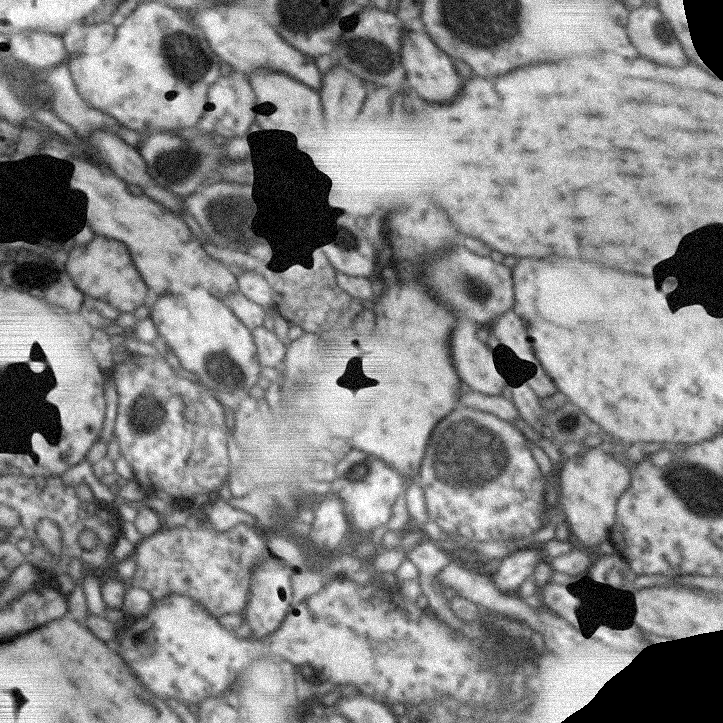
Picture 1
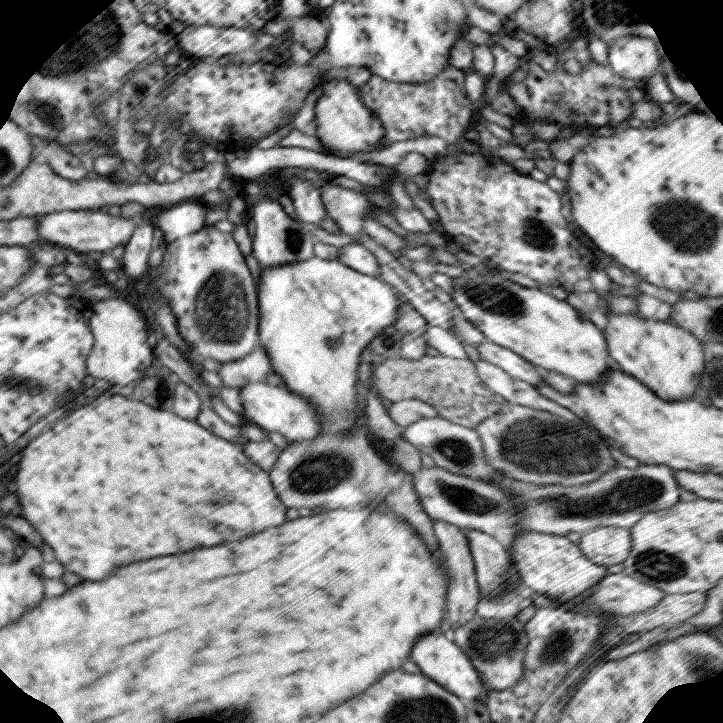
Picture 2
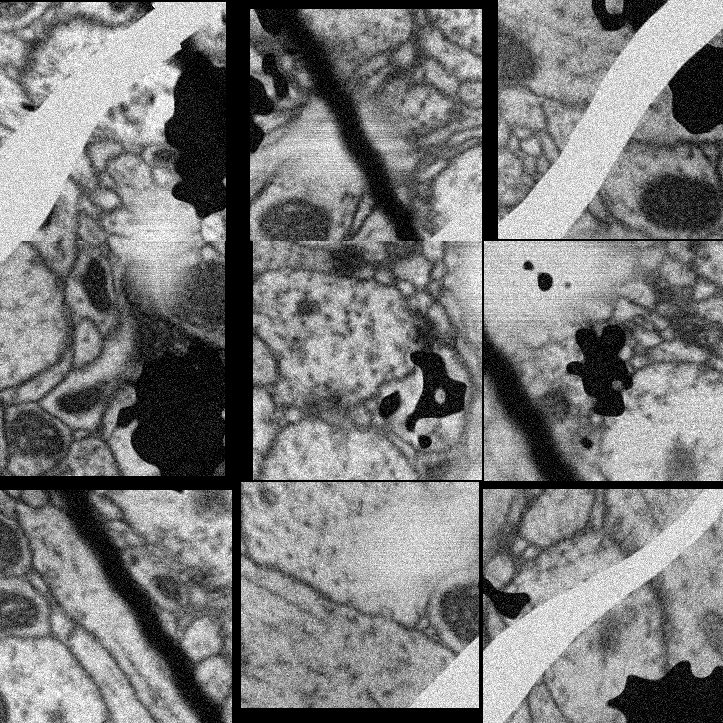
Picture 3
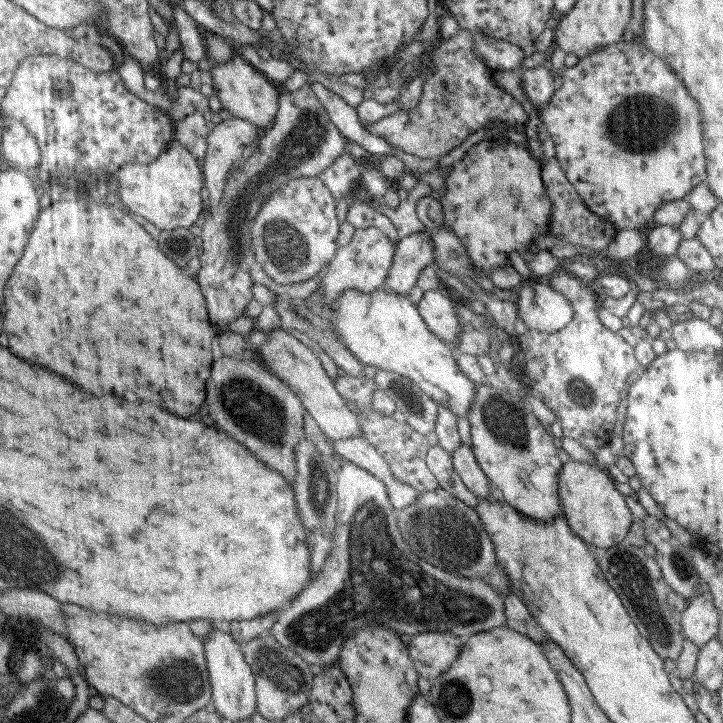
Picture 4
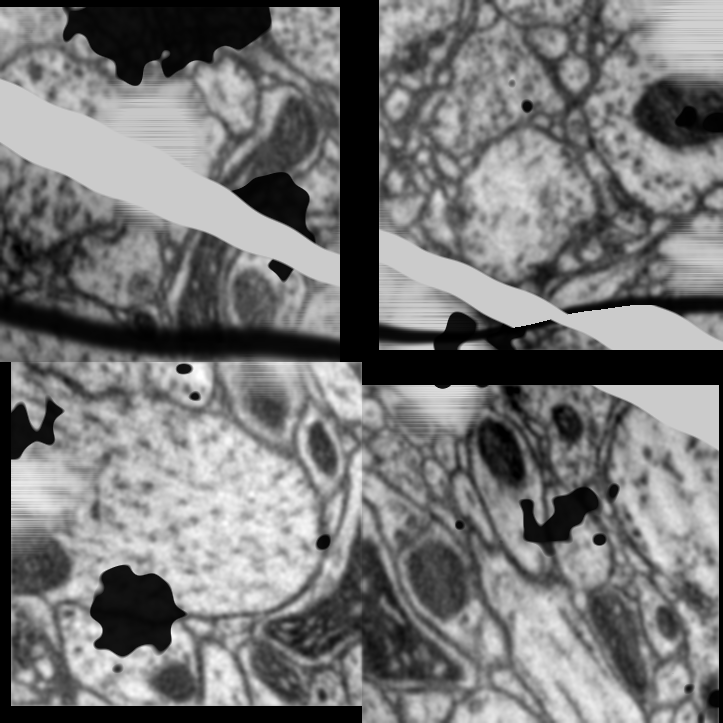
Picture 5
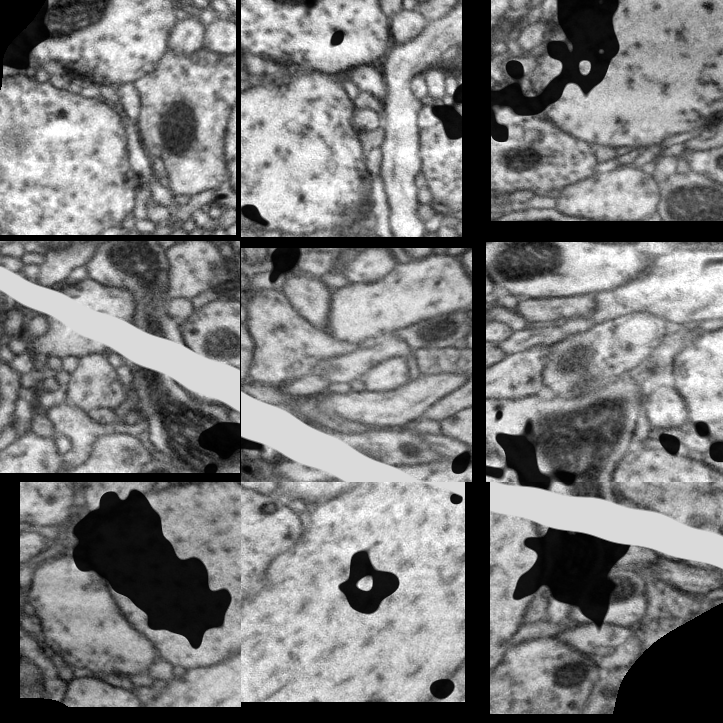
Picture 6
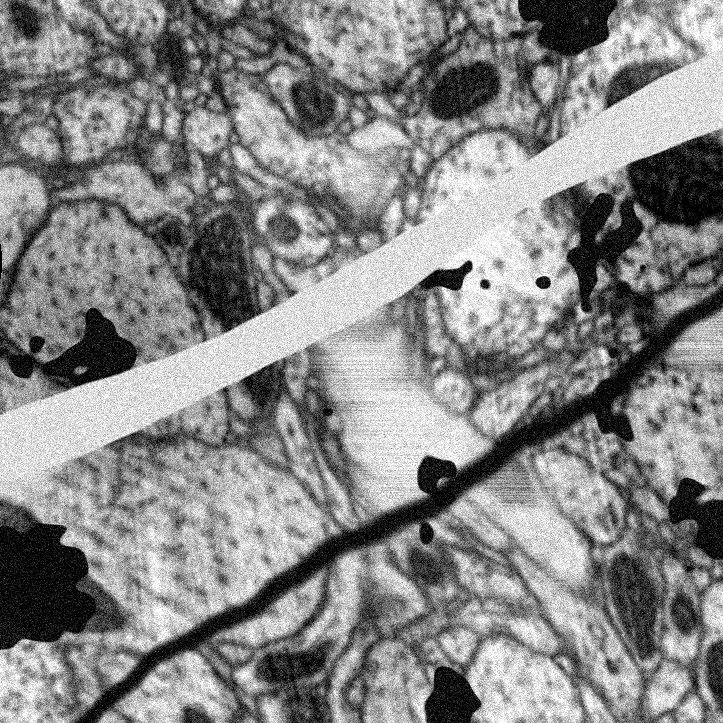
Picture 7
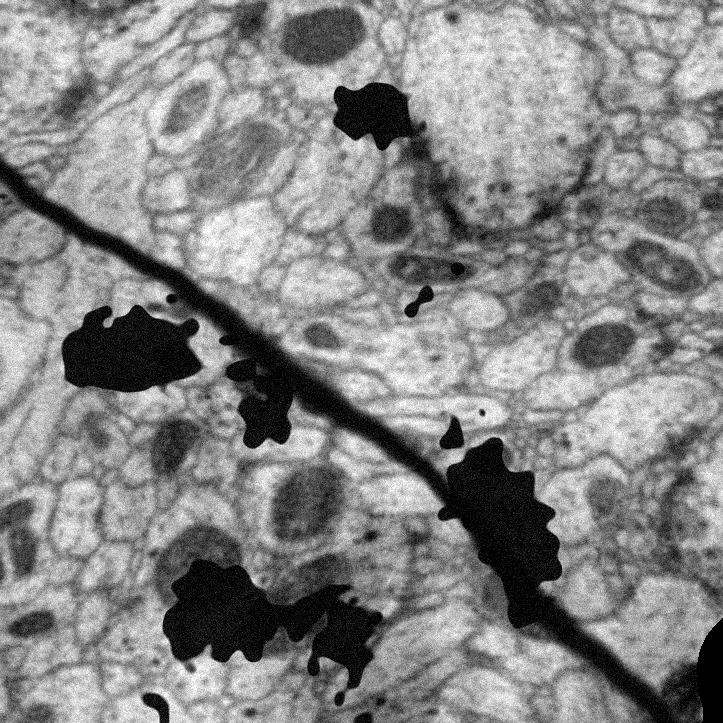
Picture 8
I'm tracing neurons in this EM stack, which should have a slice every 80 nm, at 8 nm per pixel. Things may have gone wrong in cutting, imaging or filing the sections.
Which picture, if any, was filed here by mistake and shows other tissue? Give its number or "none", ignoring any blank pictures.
8

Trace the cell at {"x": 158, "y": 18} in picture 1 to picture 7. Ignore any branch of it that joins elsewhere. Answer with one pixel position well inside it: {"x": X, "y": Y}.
{"x": 519, "y": 701}

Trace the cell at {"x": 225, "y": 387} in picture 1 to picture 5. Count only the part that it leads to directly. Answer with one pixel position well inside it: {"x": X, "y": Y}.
{"x": 500, "y": 461}

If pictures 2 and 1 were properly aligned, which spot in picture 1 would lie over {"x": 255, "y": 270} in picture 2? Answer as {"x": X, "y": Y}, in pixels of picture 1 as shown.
{"x": 414, "y": 461}

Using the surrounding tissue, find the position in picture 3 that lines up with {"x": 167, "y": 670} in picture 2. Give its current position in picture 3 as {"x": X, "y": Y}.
{"x": 246, "y": 679}

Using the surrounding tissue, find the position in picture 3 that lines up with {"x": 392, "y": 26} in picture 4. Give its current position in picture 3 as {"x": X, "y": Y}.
{"x": 367, "y": 51}

